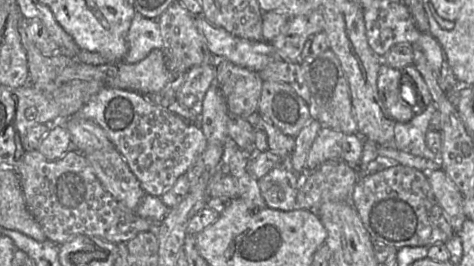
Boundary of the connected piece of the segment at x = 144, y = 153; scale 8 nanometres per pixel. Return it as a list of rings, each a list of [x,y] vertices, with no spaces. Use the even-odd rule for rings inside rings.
[[[106,85],[73,116],[97,123],[121,153],[145,193],[157,197],[161,197],[181,175],[186,174],[208,145],[208,140],[197,122],[186,120],[169,109],[153,103],[147,96],[128,89]]]

